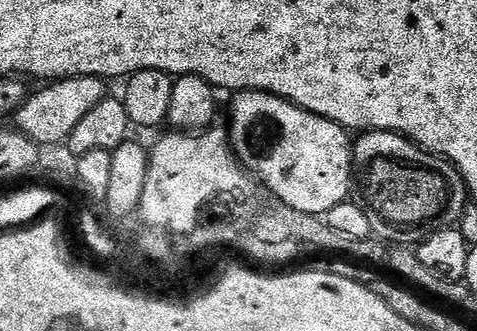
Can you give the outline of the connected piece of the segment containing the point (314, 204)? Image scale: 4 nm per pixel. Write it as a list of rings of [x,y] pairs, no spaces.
[[[242,92],[233,100],[236,101],[232,104],[230,139],[232,148],[236,151],[236,158],[247,171],[249,168],[272,191],[269,193],[275,199],[286,202],[286,206],[299,212],[322,217],[327,217],[328,212],[334,210],[334,206],[349,199],[348,191],[351,188],[353,191],[354,188],[354,144],[341,124],[307,112],[297,104],[272,96],[268,92]]]

